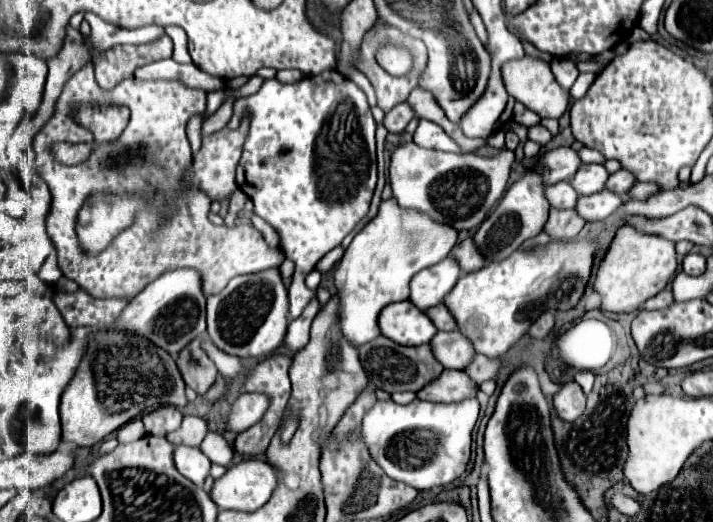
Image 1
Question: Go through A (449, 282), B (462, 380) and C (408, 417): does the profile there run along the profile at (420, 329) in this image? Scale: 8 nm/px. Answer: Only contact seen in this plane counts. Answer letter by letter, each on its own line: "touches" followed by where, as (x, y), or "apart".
A: touches (416, 305)
B: apart
C: apart

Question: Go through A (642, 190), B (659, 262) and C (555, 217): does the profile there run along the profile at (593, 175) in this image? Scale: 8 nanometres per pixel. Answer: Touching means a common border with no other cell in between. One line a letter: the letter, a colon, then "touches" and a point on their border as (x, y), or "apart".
A: apart
B: apart
C: apart

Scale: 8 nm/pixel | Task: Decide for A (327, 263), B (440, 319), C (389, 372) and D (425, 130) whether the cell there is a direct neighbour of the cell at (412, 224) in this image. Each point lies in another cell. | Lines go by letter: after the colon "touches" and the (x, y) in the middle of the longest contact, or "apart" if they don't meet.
A: touches (339, 260)
B: apart
C: touches (369, 340)
D: apart

